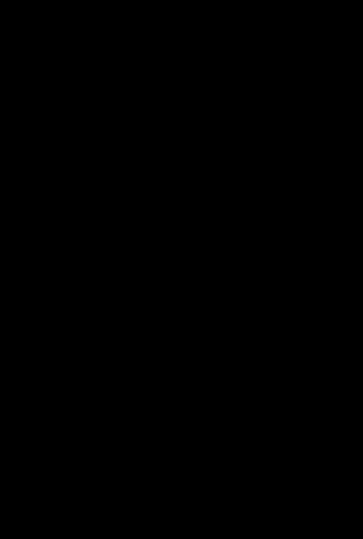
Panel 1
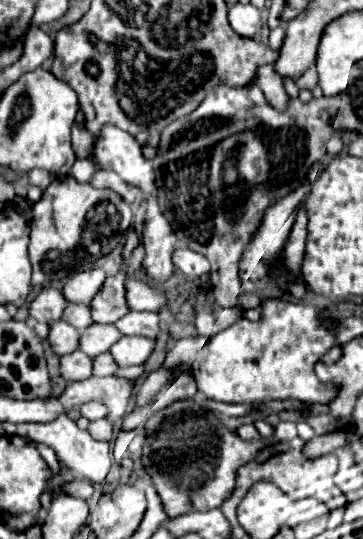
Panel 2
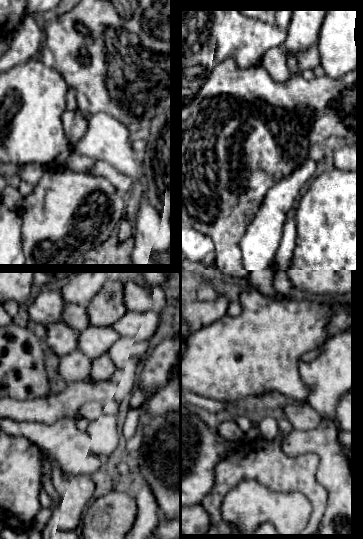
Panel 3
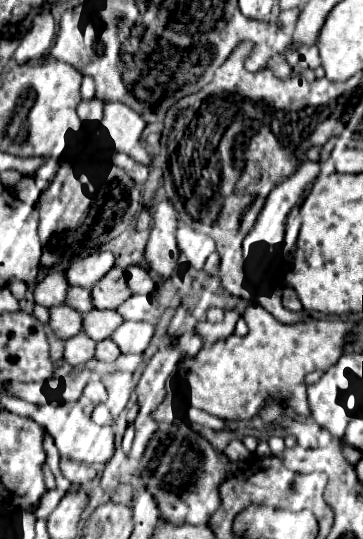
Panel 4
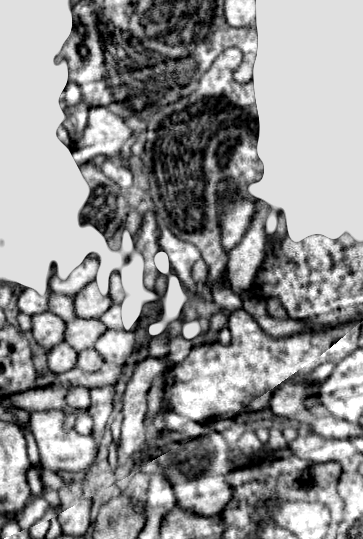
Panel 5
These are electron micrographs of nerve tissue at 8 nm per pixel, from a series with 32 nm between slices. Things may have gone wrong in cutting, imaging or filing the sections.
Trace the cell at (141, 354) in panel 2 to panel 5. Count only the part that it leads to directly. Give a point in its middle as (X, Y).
(115, 347)

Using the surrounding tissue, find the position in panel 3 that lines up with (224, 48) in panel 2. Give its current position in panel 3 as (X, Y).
(229, 29)

